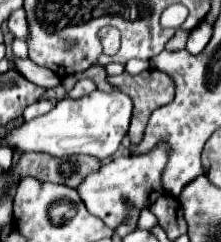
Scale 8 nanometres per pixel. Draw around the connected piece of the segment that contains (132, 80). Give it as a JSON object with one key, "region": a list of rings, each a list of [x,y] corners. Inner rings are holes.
{"region":[[[149,69],[135,77],[129,73],[109,77],[109,83],[119,87],[119,91],[127,93],[133,99],[135,109],[131,117],[129,137],[131,137],[131,143],[139,143],[147,127],[149,113],[173,101],[173,79],[169,79],[169,75],[165,75],[163,71]]]}

